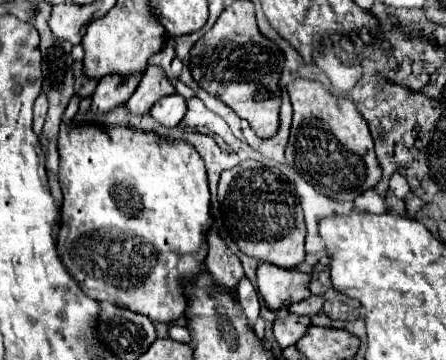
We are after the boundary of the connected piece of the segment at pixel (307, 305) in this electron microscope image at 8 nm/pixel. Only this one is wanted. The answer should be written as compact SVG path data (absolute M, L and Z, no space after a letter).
M309 296L309 298L305 298L305 300L301 300L301 302L293 304L293 306L289 306L287 310L293 312L293 314L297 314L297 316L313 316L313 314L317 314L323 308L323 302L325 302L323 296Z

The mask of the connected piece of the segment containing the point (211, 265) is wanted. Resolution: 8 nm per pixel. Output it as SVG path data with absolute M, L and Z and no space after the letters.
M209 230L209 252L205 258L205 270L225 292L235 292L237 284L245 276L241 260L233 252L229 252L215 230Z

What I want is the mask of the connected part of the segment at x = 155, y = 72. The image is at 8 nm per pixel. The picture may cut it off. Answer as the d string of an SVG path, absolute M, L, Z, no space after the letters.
M149 66L137 86L137 90L133 92L131 100L127 102L127 110L135 116L143 116L151 110L151 106L155 102L159 102L161 98L175 94L175 88L171 86L171 82L165 78L163 70L157 66Z

